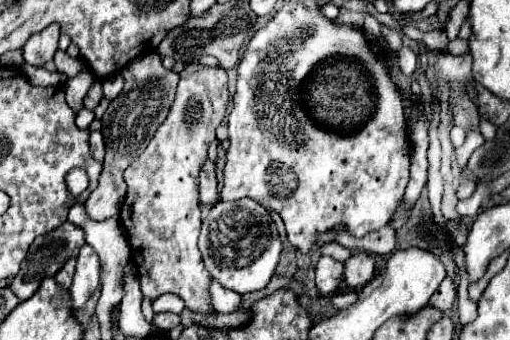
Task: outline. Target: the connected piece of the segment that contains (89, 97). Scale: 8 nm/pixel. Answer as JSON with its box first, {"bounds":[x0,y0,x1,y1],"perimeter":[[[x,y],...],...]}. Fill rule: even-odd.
{"bounds":[83,81,103,109],"perimeter":[[[95,81],[93,85],[91,85],[91,89],[87,91],[87,95],[85,95],[85,99],[83,99],[83,103],[85,103],[85,107],[87,109],[95,109],[95,105],[101,101],[101,97],[103,97],[103,91],[101,91],[101,81]]]}

